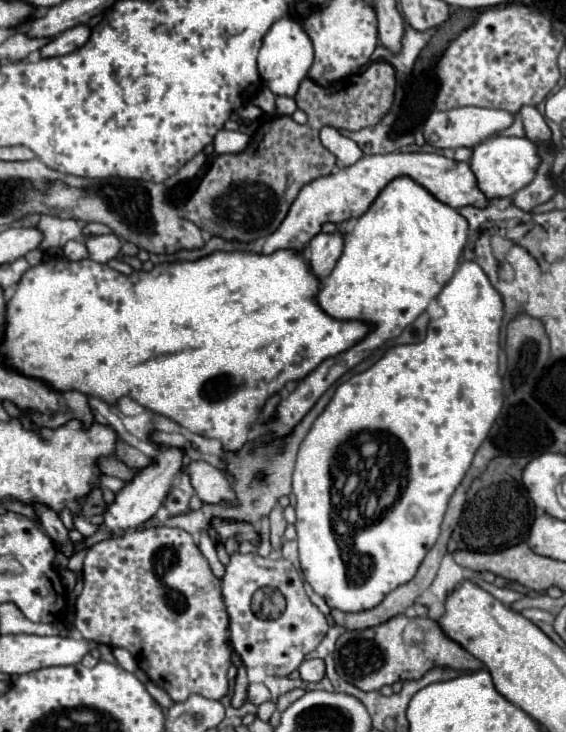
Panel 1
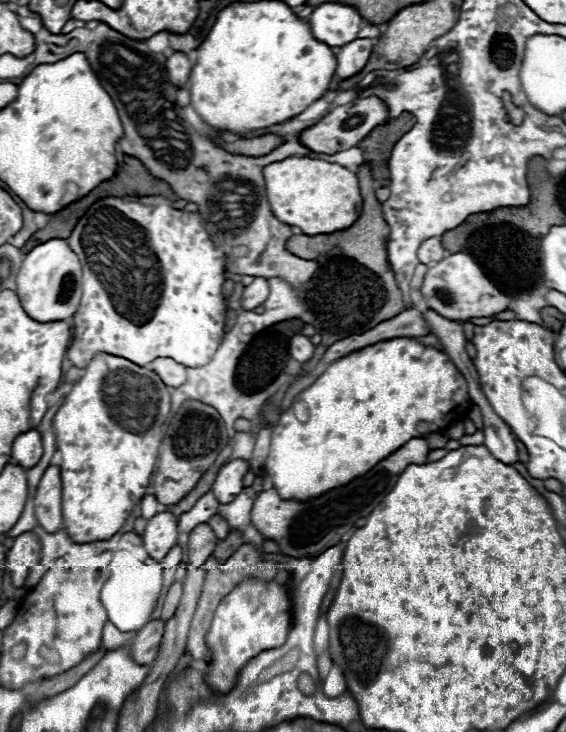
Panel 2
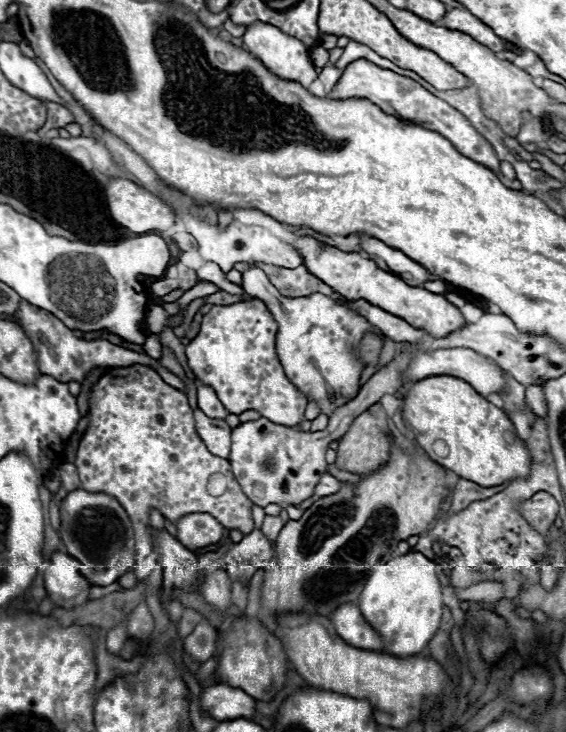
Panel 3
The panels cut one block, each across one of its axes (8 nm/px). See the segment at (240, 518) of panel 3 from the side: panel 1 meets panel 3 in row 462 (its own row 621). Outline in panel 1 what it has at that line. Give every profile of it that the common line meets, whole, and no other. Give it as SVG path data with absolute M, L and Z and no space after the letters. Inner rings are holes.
M158 526L130 530L94 544L84 558L84 590L76 600L74 626L84 638L110 648L120 646L130 650L148 678L164 688L174 702L184 702L190 694L200 694L210 700L222 700L228 694L228 668L234 652L228 624L220 578L214 576L192 534L182 528Z

